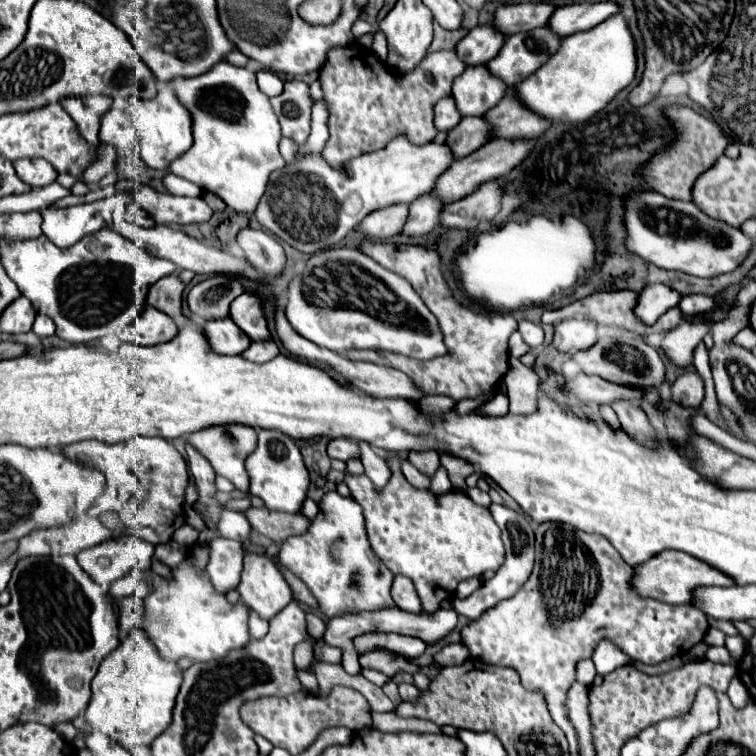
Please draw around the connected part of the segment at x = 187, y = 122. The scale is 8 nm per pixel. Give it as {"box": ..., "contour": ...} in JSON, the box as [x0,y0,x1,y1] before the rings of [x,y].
{"box":[125,88,193,170],"contour":[[[157,88],[157,94],[149,100],[143,98],[129,98],[129,106],[125,110],[127,118],[131,120],[133,128],[137,130],[137,136],[141,140],[141,159],[149,168],[167,170],[169,164],[179,158],[183,152],[187,152],[193,144],[191,136],[191,112],[179,102],[173,88]]]}

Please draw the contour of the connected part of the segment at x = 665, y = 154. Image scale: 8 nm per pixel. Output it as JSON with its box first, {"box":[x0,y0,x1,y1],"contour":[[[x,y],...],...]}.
{"box":[641,108,729,200],"contour":[[[665,108],[665,116],[673,124],[677,132],[677,140],[651,158],[649,164],[641,168],[645,180],[655,188],[655,192],[673,198],[673,200],[691,200],[691,188],[705,170],[709,170],[719,156],[723,156],[729,138],[721,130],[721,126],[691,108]]]}

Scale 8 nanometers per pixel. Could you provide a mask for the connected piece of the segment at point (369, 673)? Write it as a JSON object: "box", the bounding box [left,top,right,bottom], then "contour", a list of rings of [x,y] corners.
{"box":[361,669,390,687],"contour":[[[362,669],[361,674],[375,685],[382,687],[390,678],[374,669]]]}

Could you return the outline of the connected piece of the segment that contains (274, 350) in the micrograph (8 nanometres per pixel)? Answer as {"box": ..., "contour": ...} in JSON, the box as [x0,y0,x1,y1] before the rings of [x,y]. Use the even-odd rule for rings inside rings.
{"box":[243,340,279,362],"contour":[[[259,340],[251,342],[251,346],[243,352],[243,358],[251,362],[269,362],[279,354],[279,346],[273,340]]]}

